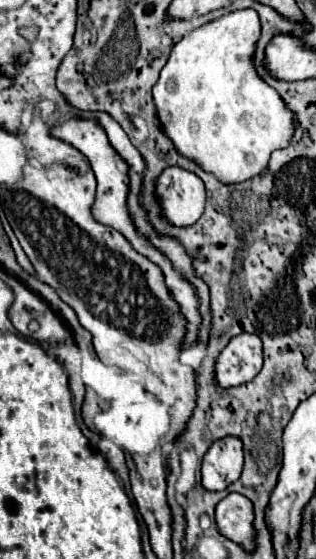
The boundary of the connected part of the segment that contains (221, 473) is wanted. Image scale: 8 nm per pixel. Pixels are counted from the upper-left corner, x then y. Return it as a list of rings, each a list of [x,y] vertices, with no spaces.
[[[237,437],[215,441],[203,457],[201,485],[207,491],[223,491],[239,479],[243,469],[243,445]]]

